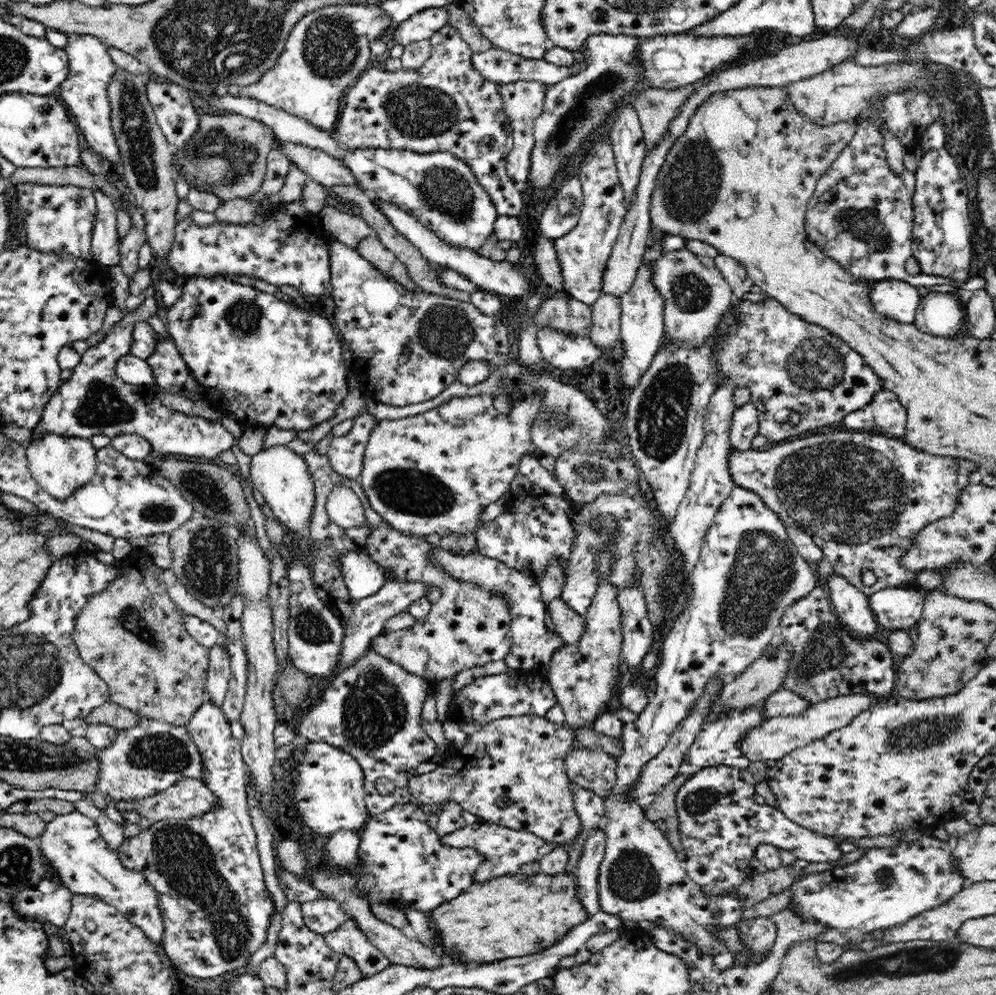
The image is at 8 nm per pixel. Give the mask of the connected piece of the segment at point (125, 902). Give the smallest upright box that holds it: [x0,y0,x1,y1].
[38,811,163,944]

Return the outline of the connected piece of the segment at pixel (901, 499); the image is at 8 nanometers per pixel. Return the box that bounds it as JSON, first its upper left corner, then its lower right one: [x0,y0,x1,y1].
[729,430,971,596]

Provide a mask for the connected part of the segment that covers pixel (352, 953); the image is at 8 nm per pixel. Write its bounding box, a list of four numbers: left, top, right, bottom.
[323,917,391,978]

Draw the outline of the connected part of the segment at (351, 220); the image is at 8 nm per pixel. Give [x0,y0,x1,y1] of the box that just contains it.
[320,205,377,248]

